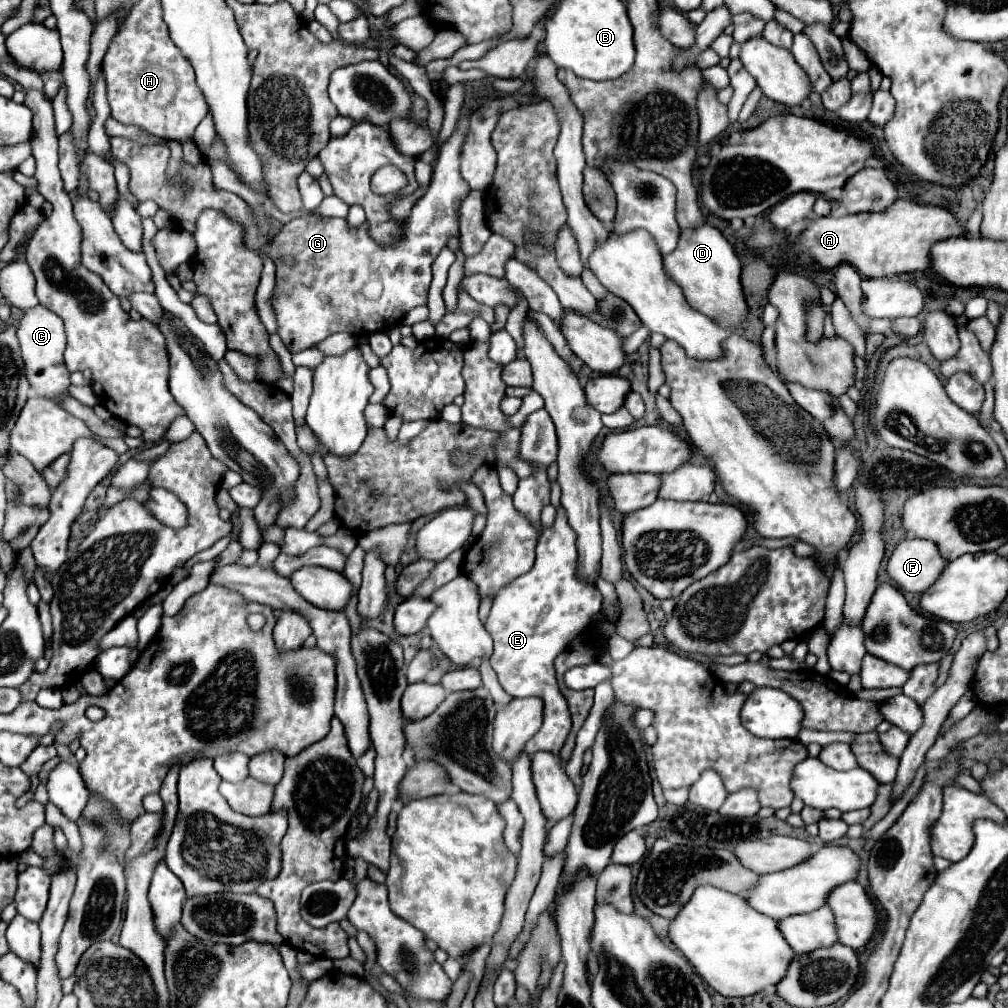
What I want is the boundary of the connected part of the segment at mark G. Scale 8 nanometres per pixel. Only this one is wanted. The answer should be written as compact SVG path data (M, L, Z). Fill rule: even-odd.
M469 104L469 108L463 110L455 132L441 146L431 176L433 182L403 222L403 242L379 246L369 236L367 224L349 230L343 218L303 216L285 224L275 236L273 246L267 246L267 254L277 264L277 282L271 294L277 334L291 354L335 332L365 336L377 330L389 330L397 326L411 308L427 304L433 278L431 264L447 246L449 236L459 236L457 208L469 194L469 186L459 174L459 148L467 136L469 112L475 108L477 104ZM287 258L295 260L291 268L287 266Z

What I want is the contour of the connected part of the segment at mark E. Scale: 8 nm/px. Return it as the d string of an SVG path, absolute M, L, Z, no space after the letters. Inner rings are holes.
M559 506L555 522L541 530L533 568L497 594L485 624L495 642L491 666L497 672L503 690L515 698L537 696L543 700L543 726L527 742L527 754L533 754L535 750L551 750L553 754L559 754L571 730L571 714L565 698L559 692L553 660L563 652L563 646L567 646L567 642L571 642L579 630L585 630L591 618L601 610L603 598L599 590L593 584L589 586L575 572L575 538L577 534L569 526L565 510Z

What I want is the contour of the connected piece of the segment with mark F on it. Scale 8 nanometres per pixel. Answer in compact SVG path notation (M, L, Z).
M907 538L897 544L887 572L903 592L925 592L945 570L947 560L931 540Z

